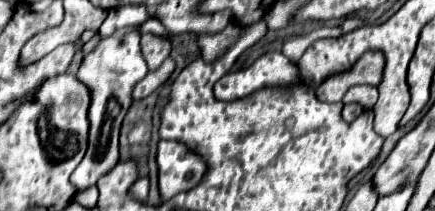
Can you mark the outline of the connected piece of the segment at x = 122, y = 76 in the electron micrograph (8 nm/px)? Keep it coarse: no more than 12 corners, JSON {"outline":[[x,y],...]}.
{"outline":[[139,28],[101,36],[83,56],[89,148],[81,192],[119,162],[119,130],[147,74]]}

